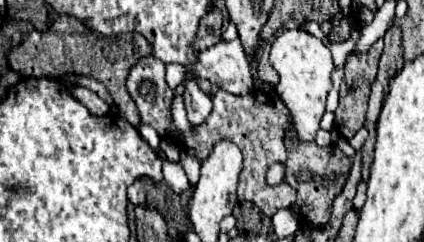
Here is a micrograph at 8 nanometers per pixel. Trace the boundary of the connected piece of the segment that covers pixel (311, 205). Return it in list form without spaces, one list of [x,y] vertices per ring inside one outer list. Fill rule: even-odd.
[[[284,137],[284,145],[288,151],[286,165],[286,181],[298,191],[296,209],[298,213],[312,225],[324,225],[330,219],[332,203],[336,195],[340,195],[348,175],[350,175],[350,157],[346,157],[336,145],[318,147],[316,143],[292,143],[288,137]]]

